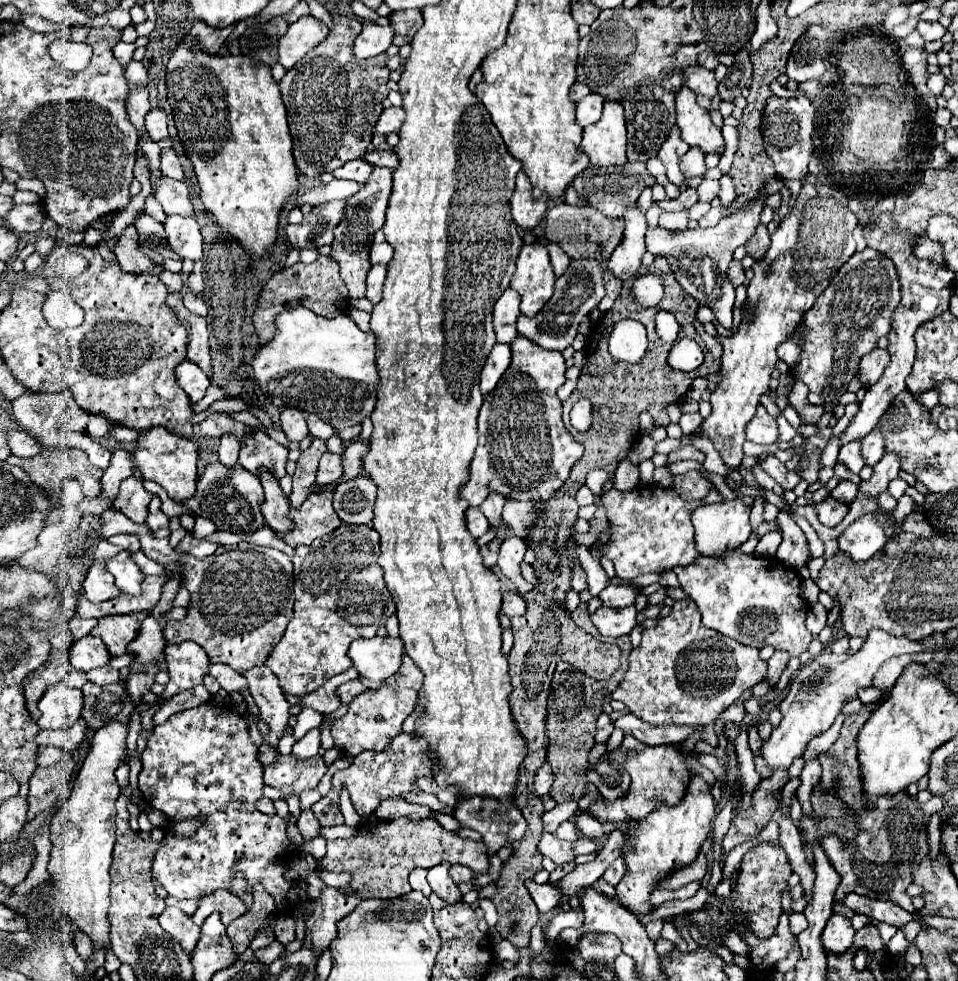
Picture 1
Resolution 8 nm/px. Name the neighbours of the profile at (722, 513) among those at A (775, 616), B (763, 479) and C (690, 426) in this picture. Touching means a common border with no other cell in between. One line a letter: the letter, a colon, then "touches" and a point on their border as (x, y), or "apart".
A: touches (718, 558)
B: apart
C: apart

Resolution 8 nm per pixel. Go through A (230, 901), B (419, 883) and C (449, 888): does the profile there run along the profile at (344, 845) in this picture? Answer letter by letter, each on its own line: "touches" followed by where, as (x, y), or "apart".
A: apart
B: touches (409, 875)
C: touches (439, 863)

